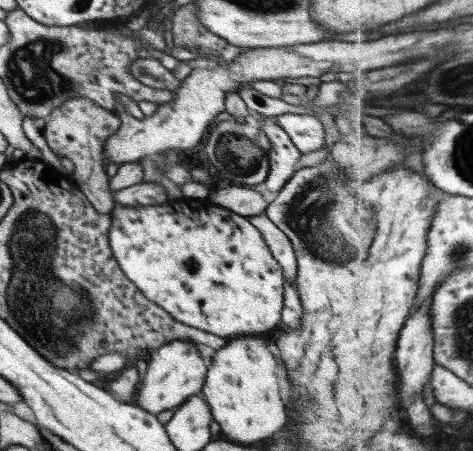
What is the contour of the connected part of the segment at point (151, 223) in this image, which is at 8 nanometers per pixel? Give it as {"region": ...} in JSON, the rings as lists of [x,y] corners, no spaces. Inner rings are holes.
{"region":[[[200,200],[196,203],[167,201],[158,205],[139,207],[115,203],[109,217],[108,246],[121,272],[139,290],[140,294],[143,294],[147,300],[154,302],[159,308],[167,312],[168,315],[171,315],[173,320],[225,339],[241,335],[257,335],[259,332],[270,330],[280,322],[284,286],[282,268],[272,258],[261,234],[246,220],[246,217],[235,214],[225,208],[213,207],[207,200]]]}

